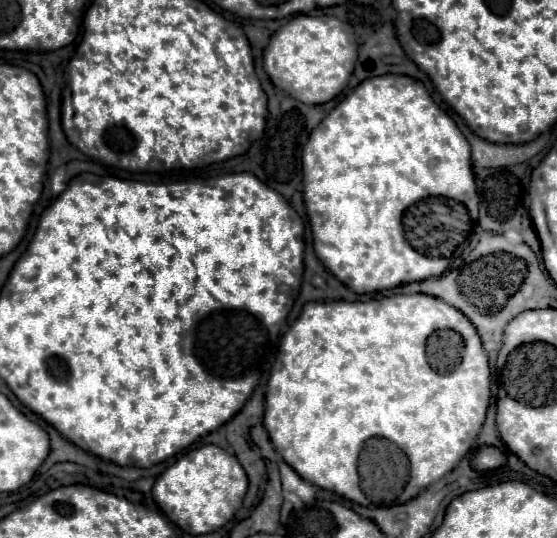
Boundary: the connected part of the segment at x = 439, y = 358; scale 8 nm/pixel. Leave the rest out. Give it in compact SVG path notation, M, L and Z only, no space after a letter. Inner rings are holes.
M396 294L396 296L368 300L368 302L344 302L344 300L308 302L304 306L300 318L294 322L294 326L282 336L278 358L272 368L272 374L268 380L268 390L266 390L264 428L266 428L274 448L286 460L286 464L292 466L296 470L296 474L302 476L306 482L320 486L324 490L336 492L362 506L370 506L370 502L376 506L394 506L394 504L402 504L402 494L404 494L406 486L408 486L408 490L412 490L412 494L428 488L430 484L434 484L436 480L446 476L470 452L470 448L484 424L484 418L486 418L486 410L488 410L488 402L491 398L490 386L488 356L486 356L486 350L482 348L476 328L460 310L442 302L440 298L434 298L428 294ZM450 366L458 366L458 370L454 374L446 374L446 370L450 370Z

